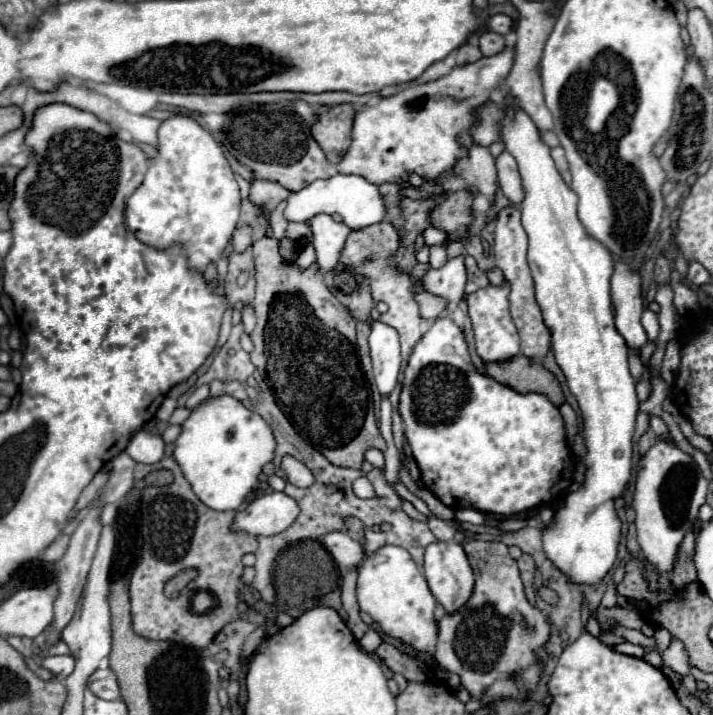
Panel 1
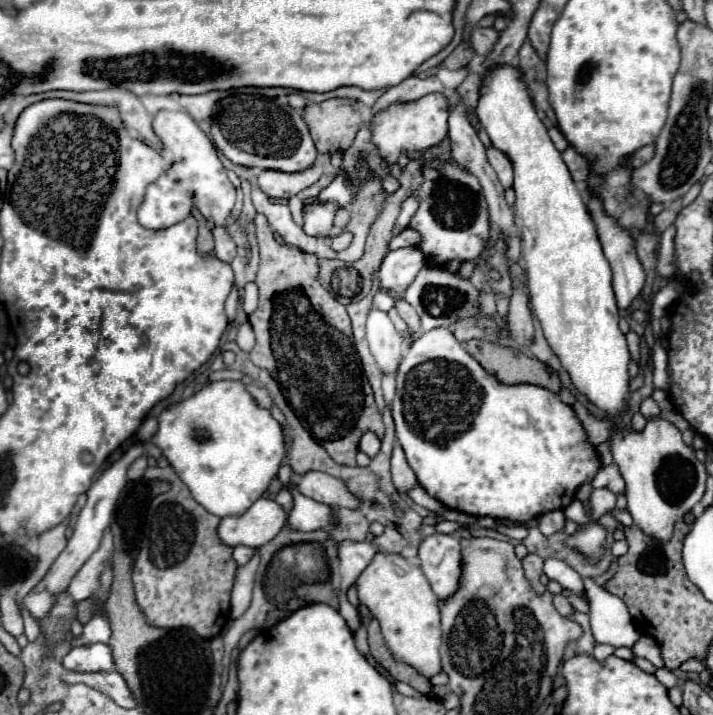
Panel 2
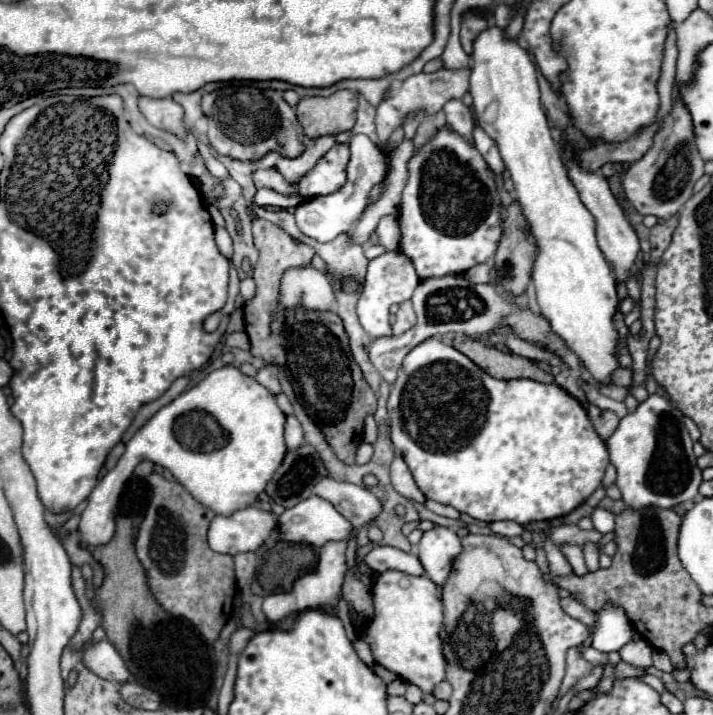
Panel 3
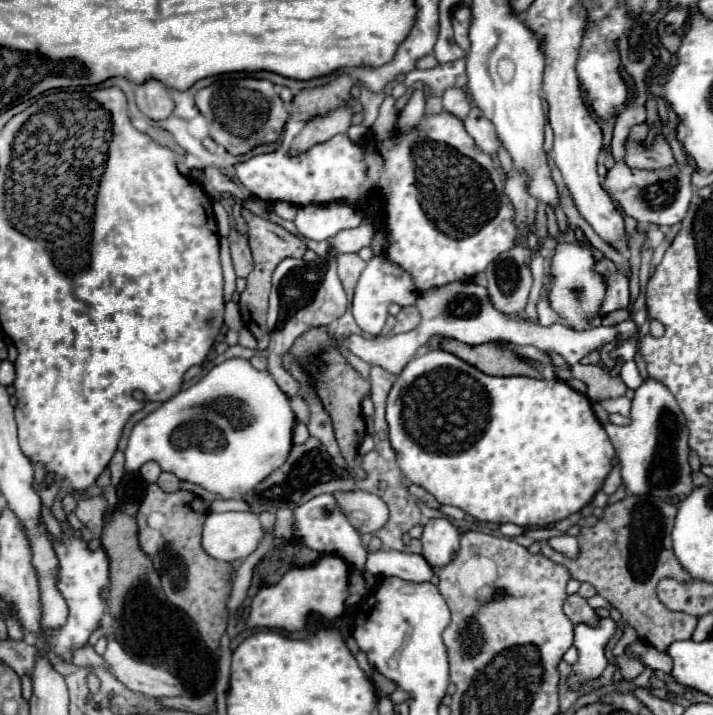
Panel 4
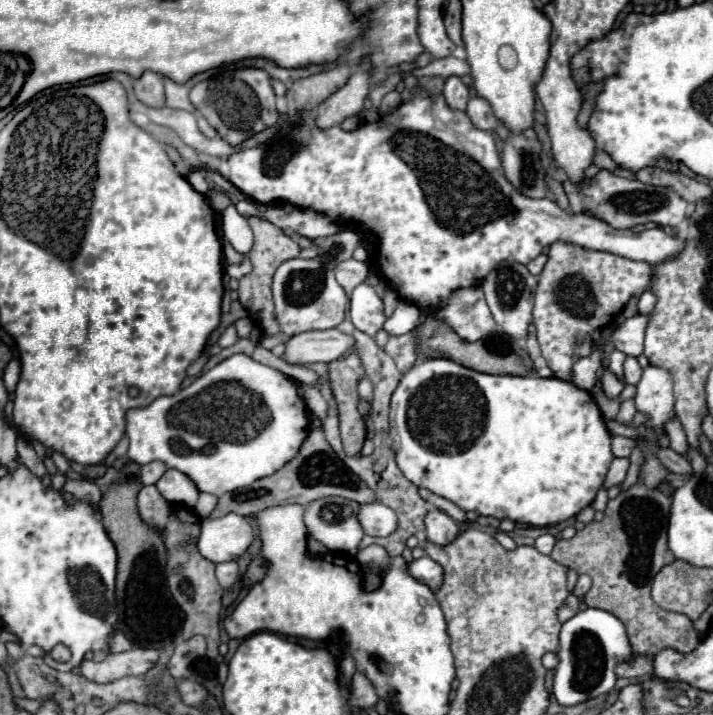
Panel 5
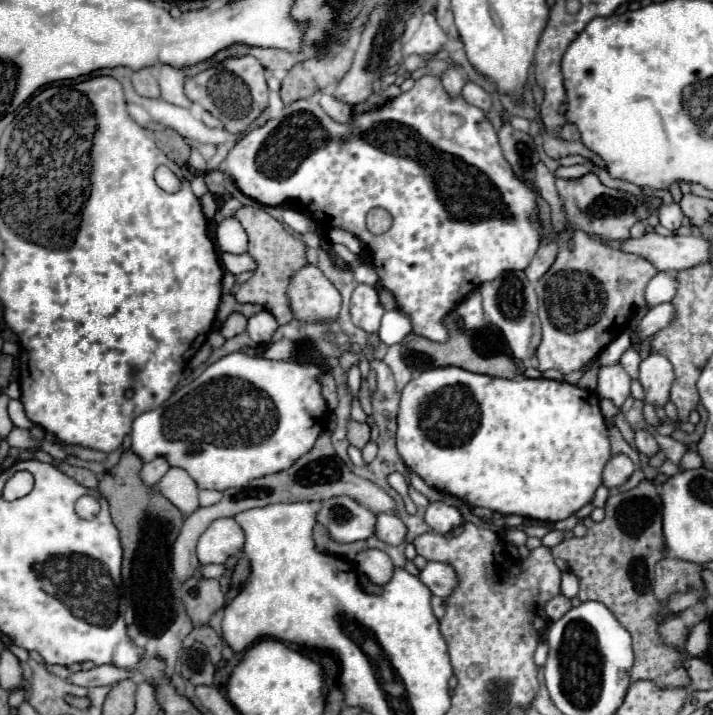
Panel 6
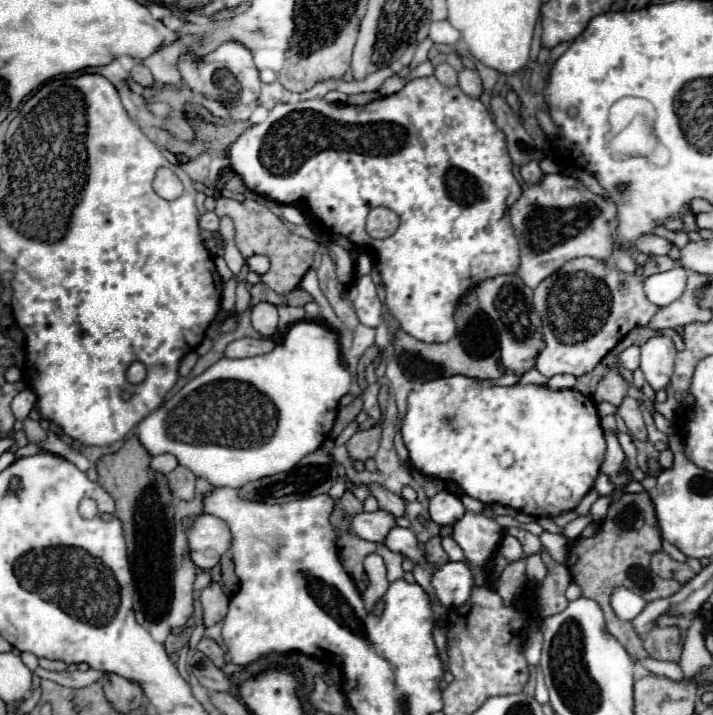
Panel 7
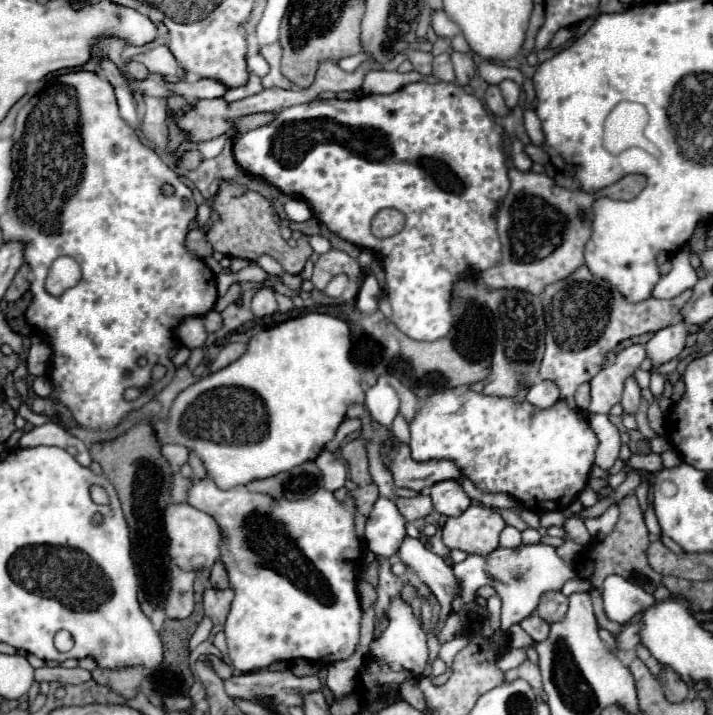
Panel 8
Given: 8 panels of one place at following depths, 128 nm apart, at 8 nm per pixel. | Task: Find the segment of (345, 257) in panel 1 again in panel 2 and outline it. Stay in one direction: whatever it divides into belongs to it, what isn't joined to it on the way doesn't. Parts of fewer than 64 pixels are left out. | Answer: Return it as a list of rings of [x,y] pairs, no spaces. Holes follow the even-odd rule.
[[[398,300],[398,302],[396,302],[396,310],[398,310],[398,314],[402,316],[402,320],[408,324],[410,332],[416,332],[416,330],[420,330],[420,318],[418,318],[416,310],[414,310],[414,308],[412,308],[408,302],[404,302],[404,300]]]

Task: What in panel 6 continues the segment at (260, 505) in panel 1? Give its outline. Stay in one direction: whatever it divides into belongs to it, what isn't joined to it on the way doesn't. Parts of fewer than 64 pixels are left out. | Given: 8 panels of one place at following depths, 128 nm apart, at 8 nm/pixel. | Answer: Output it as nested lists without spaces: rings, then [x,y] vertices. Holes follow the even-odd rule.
[[[232,518],[214,520],[198,540],[200,564],[224,564],[228,556],[244,546],[244,532]]]

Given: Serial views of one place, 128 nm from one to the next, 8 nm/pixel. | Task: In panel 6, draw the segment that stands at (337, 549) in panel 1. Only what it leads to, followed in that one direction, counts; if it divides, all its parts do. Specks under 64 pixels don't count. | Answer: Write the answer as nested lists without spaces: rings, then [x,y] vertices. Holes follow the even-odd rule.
[[[428,562],[426,568],[420,572],[420,580],[430,588],[434,596],[442,600],[450,598],[454,588],[458,586],[458,576],[450,564],[444,562]]]

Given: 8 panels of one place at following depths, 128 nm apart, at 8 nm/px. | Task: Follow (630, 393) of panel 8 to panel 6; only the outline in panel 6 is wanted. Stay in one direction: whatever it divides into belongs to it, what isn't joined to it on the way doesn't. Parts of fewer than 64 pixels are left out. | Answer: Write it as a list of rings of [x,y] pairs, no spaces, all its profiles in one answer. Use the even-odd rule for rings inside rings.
[[[638,428],[638,430],[634,430],[634,440],[636,440],[636,448],[642,452],[642,454],[648,454],[648,456],[652,456],[656,450],[658,450],[658,444],[656,444],[656,440],[654,440],[654,436],[648,432],[648,430],[642,430],[642,428]]]

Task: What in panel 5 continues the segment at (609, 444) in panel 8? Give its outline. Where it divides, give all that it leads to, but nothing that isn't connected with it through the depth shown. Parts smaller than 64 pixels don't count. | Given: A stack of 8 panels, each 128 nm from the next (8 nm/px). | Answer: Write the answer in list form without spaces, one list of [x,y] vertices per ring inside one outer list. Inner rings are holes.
[[[614,458],[612,464],[610,464],[610,470],[606,474],[606,480],[604,480],[604,488],[622,484],[622,480],[626,478],[628,466],[630,466],[630,460],[628,458]]]

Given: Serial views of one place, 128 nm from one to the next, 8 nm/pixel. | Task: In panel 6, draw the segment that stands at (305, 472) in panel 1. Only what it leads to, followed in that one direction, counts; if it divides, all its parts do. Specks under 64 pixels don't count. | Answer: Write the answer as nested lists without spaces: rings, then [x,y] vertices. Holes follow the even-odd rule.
[[[378,514],[378,522],[376,522],[376,536],[390,544],[390,546],[398,546],[406,540],[406,526],[404,522],[394,516],[394,514]]]

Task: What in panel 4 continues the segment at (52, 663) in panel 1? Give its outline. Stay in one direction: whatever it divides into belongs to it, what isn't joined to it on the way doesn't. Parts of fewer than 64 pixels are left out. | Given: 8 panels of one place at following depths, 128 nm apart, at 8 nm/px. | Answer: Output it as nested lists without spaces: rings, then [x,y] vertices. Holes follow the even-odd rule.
[[[108,636],[108,648],[104,652],[104,660],[108,662],[110,672],[134,692],[152,698],[184,696],[184,686],[174,674],[132,658],[118,644],[114,636]]]

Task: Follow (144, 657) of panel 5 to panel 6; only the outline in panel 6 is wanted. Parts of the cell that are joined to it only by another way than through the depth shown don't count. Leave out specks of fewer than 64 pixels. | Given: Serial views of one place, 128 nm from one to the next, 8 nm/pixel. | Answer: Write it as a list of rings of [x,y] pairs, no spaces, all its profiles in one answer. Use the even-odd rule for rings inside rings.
[[[96,666],[88,672],[76,672],[72,676],[68,676],[66,680],[70,684],[76,684],[76,686],[112,686],[120,680],[126,680],[130,678],[132,674],[128,674],[128,670],[120,670],[116,666]]]

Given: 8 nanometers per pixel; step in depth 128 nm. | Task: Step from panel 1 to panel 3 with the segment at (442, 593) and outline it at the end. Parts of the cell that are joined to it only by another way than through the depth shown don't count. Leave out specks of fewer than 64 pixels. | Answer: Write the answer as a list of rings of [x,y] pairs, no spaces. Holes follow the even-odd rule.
[[[434,526],[432,530],[424,532],[418,544],[418,558],[428,578],[438,586],[442,586],[444,578],[448,578],[452,562],[460,552],[462,544],[458,534],[446,526]]]

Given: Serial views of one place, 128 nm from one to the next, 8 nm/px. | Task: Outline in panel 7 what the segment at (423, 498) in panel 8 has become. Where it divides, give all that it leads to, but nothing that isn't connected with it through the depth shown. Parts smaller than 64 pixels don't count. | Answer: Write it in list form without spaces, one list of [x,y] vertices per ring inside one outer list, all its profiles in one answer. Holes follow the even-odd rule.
[[[368,484],[368,490],[370,490],[370,494],[378,500],[380,508],[392,512],[396,518],[406,516],[406,502],[404,502],[402,496],[392,494],[390,490],[386,490],[386,488],[378,486],[378,484]]]

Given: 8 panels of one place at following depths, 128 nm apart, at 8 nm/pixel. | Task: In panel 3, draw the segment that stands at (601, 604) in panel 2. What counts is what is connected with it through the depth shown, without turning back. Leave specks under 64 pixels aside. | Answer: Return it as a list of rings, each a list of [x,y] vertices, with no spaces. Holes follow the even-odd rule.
[[[562,544],[562,546],[558,546],[558,548],[560,548],[560,552],[564,554],[564,558],[570,562],[570,566],[572,566],[572,570],[574,570],[576,574],[586,574],[586,572],[588,572],[588,568],[586,568],[586,564],[584,564],[582,546],[578,546],[578,544]],[[606,604],[598,614],[600,622],[596,622],[596,634],[592,634],[592,648],[608,654],[632,640],[632,624],[620,606],[614,608],[614,604]]]

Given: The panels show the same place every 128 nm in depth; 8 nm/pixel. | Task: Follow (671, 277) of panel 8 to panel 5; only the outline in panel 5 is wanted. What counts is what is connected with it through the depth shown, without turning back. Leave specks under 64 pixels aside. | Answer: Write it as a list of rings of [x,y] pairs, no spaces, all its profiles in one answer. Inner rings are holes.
[[[646,290],[638,302],[640,314],[650,314],[654,310],[654,306],[656,306],[656,294],[654,294],[654,290]]]

